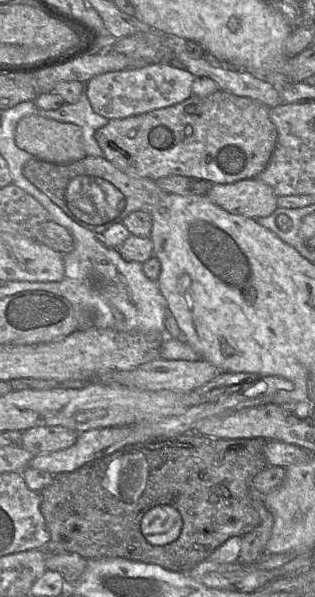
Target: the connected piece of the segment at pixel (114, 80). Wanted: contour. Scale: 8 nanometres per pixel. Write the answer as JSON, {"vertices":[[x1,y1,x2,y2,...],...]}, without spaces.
{"vertices":[[148,64,141,68,99,74,86,83,86,94,97,114,107,119,145,114,183,102,192,96,195,76,186,69,168,64]]}

